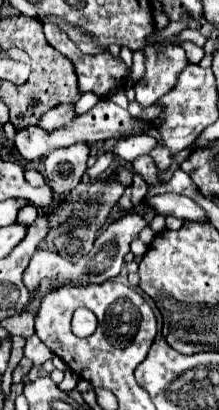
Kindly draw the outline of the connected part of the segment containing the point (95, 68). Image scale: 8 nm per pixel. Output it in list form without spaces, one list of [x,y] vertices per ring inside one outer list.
[[[44,22],[44,34],[50,46],[60,50],[66,58],[74,62],[78,70],[78,84],[82,92],[96,92],[100,98],[106,98],[112,90],[122,88],[126,80],[126,66],[114,60],[108,52],[106,54],[84,54],[56,24]]]

